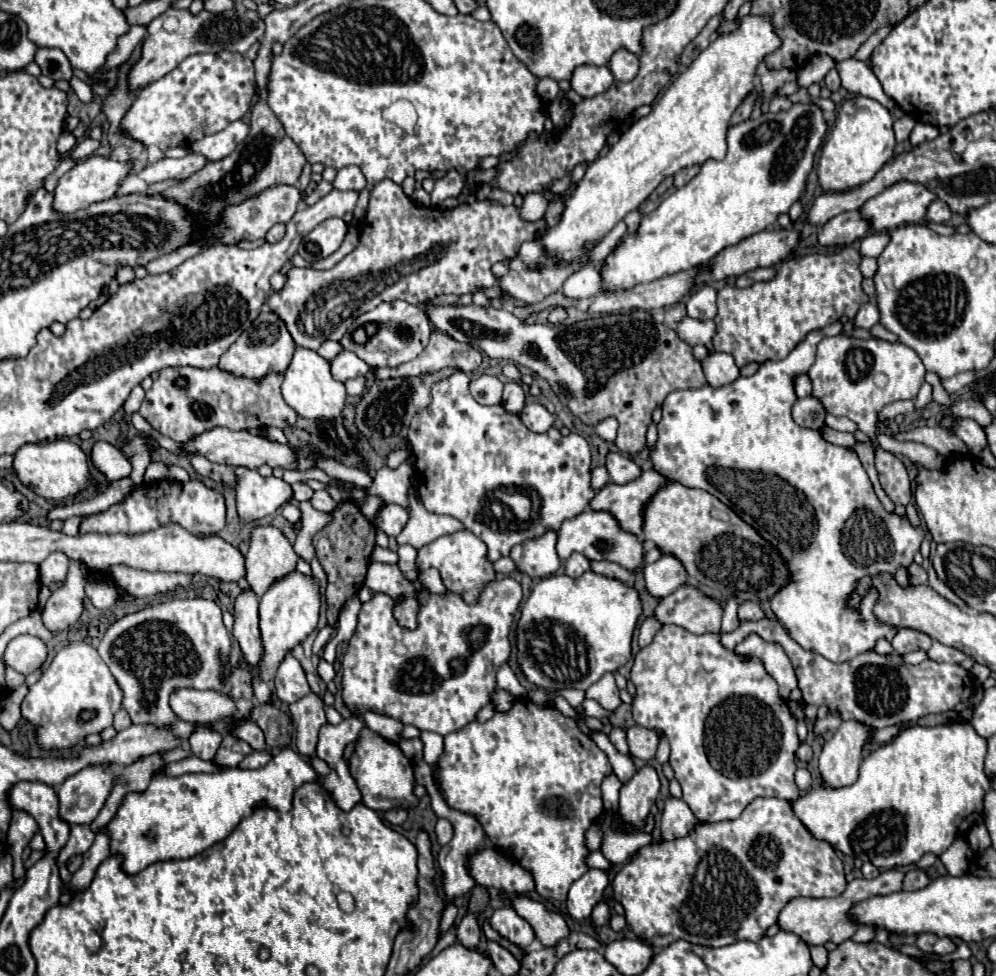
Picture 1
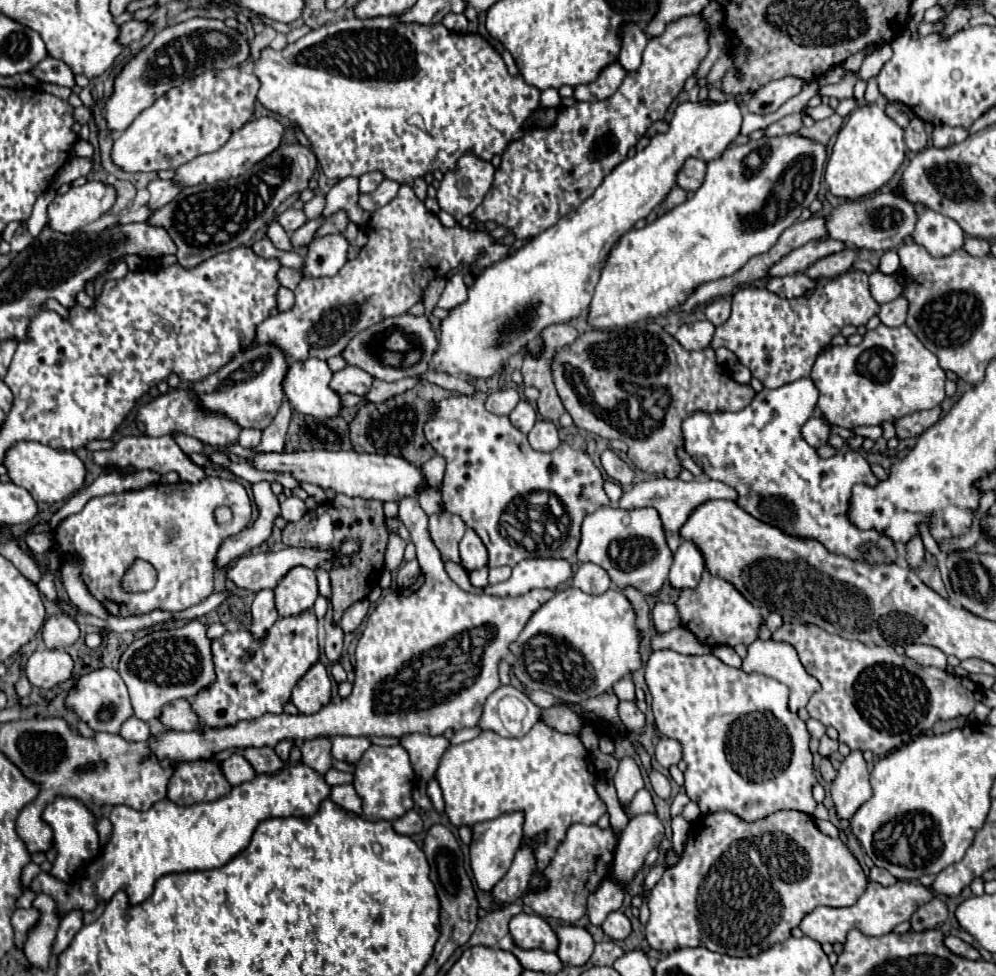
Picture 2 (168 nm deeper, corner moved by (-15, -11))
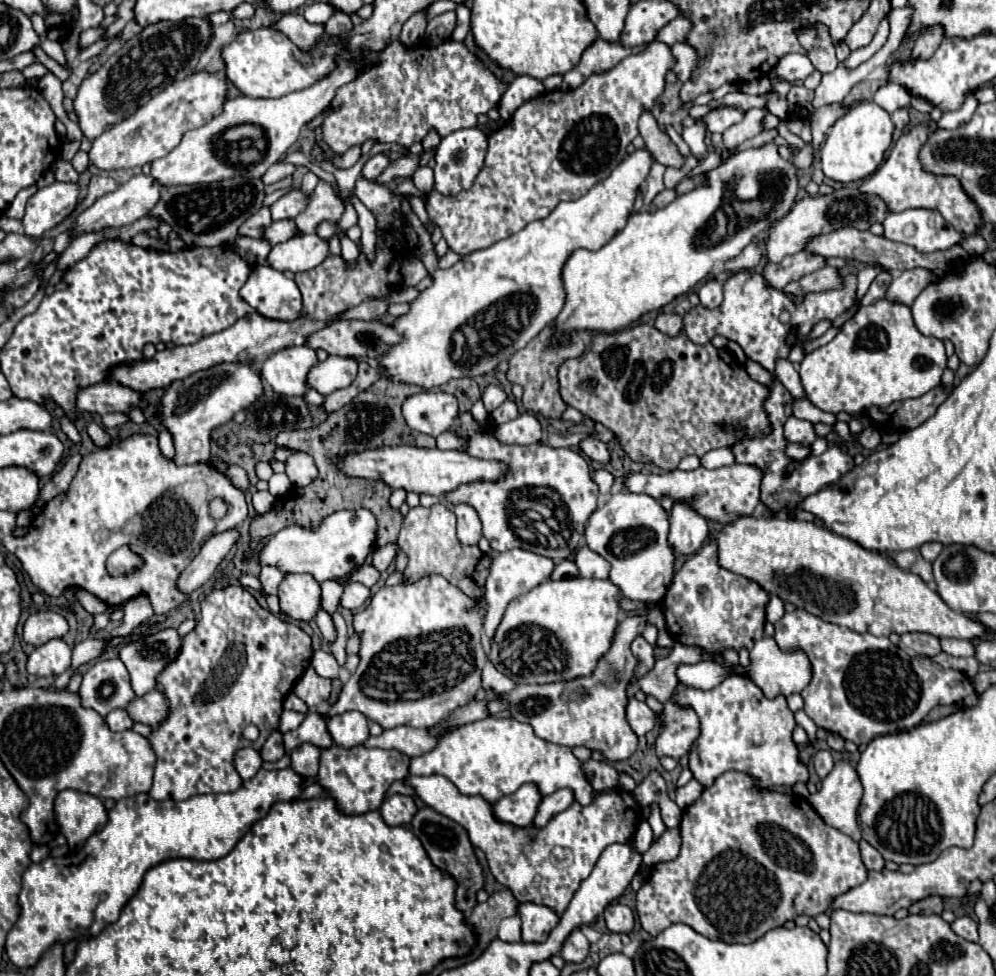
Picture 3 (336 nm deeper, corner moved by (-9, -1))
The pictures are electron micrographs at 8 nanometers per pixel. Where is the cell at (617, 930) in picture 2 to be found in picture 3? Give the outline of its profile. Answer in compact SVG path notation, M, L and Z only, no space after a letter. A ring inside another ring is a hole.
M621 903L607 905L607 909L603 911L603 917L605 917L607 929L615 931L615 933L629 933L635 925L633 911L627 905L621 905Z

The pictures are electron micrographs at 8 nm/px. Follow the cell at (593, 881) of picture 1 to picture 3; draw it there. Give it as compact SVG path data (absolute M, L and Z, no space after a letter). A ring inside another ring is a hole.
M643 821L643 823L641 823L641 831L637 833L637 849L639 849L641 853L645 853L645 851L651 847L651 843L653 843L653 831L651 831L649 823Z

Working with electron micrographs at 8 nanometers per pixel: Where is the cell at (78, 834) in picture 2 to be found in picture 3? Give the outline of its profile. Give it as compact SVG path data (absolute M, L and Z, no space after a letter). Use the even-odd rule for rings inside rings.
M65 789L55 797L55 819L67 845L81 847L107 821L107 811L95 795Z

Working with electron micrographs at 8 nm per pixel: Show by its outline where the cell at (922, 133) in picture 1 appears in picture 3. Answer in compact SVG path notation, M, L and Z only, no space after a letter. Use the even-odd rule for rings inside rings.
M969 95L969 97L965 99L965 103L961 105L961 109L943 113L943 117L939 119L937 127L939 127L939 129L957 129L957 127L965 125L965 123L973 117L973 113L975 113L977 105L979 105L979 103L977 103L977 99L975 99L973 95Z

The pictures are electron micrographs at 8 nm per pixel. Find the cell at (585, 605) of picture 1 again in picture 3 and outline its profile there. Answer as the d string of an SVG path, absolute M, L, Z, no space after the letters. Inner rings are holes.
M547 579L507 605L489 659L515 683L557 683L589 677L613 643L619 613L619 589L609 579Z

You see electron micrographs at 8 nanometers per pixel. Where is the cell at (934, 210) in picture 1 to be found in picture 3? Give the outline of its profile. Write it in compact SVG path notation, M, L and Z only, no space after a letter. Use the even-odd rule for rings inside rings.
M907 209L891 213L885 221L885 237L905 243L923 253L949 249L957 245L963 235L949 225L935 209Z

